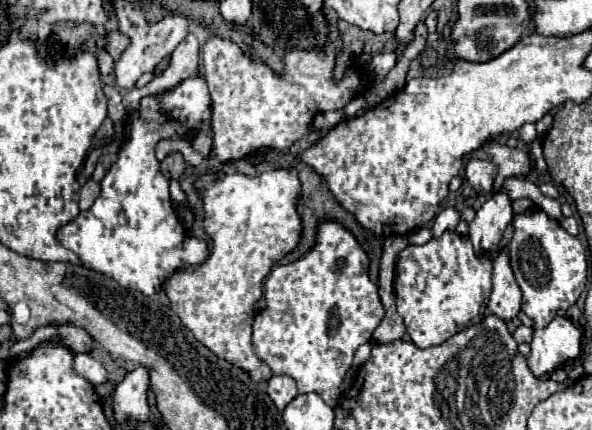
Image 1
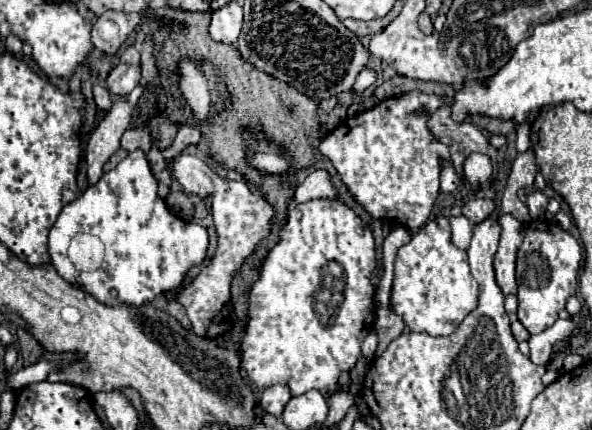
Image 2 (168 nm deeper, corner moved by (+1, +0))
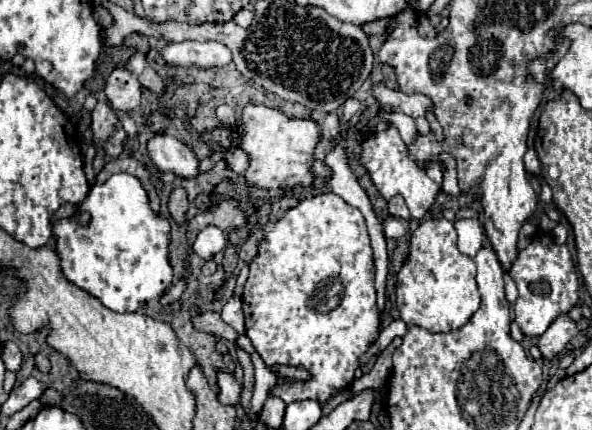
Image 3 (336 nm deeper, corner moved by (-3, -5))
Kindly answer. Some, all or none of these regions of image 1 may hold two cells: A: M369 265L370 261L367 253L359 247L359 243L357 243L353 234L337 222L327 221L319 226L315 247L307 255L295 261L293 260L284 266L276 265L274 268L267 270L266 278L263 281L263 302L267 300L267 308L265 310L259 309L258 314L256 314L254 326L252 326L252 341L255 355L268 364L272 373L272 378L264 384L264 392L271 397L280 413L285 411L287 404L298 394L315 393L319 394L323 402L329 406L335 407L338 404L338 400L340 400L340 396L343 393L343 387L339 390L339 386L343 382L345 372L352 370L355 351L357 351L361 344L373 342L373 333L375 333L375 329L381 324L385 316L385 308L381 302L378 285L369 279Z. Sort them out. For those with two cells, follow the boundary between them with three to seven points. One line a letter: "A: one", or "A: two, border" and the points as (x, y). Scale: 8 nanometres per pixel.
A: two, border (272, 375), (281, 373), (289, 375), (296, 382), (298, 393)

